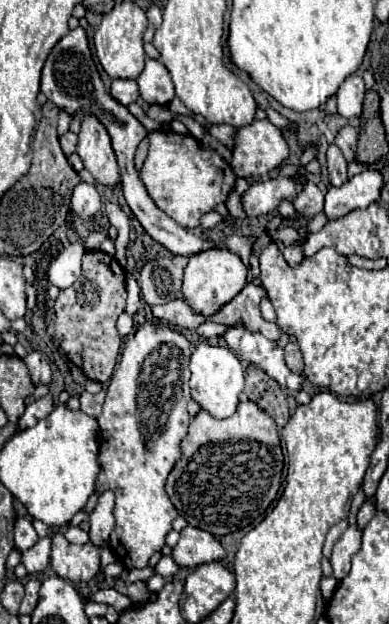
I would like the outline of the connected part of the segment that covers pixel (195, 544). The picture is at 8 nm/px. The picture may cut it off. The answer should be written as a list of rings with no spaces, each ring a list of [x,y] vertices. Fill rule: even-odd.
[[[189,525],[181,531],[181,539],[173,547],[171,557],[179,567],[195,567],[201,563],[223,561],[225,551],[211,533]]]

